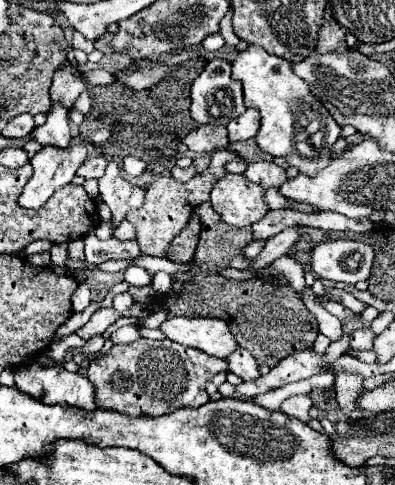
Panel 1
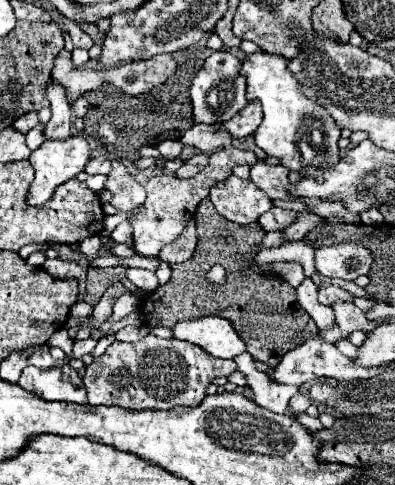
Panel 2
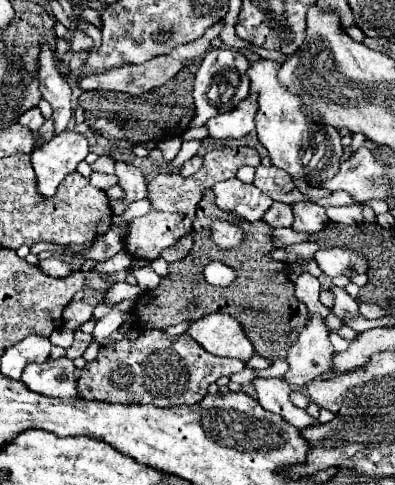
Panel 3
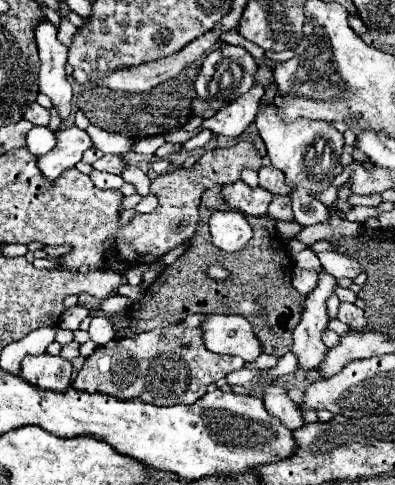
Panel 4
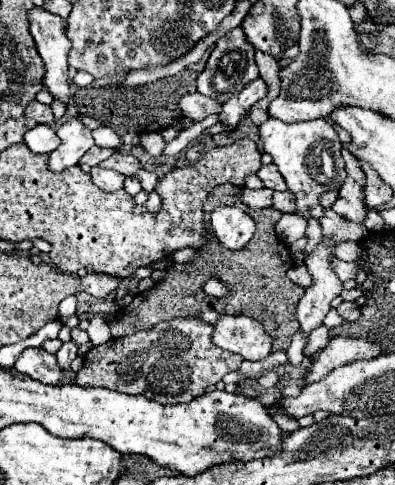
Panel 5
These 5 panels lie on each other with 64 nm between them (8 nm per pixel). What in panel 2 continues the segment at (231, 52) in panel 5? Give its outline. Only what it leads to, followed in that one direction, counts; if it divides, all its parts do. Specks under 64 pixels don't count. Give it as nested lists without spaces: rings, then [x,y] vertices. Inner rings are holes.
[[[228,50],[212,52],[200,72],[194,76],[190,86],[190,98],[194,106],[194,124],[214,124],[220,120],[230,120],[240,108],[248,104],[246,100],[246,80],[240,74],[242,60],[238,60]]]

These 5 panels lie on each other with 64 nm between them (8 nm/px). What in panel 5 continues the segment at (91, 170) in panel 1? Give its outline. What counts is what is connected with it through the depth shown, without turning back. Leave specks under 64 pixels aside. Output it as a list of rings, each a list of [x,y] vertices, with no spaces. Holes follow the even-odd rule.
[[[114,152],[100,166],[102,168],[112,168],[112,170],[124,174],[124,176],[132,176],[132,174],[136,174],[136,172],[142,170],[142,164],[132,154],[122,154],[122,152]]]

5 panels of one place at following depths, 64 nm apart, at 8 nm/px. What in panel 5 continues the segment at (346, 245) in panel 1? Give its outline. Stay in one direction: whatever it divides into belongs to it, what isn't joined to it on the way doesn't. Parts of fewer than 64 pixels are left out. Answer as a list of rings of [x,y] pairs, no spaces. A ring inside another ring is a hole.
[[[338,260],[336,266],[334,266],[334,272],[336,272],[336,276],[342,282],[354,280],[356,278],[356,272],[358,272],[358,264],[356,262],[342,262],[342,260]]]

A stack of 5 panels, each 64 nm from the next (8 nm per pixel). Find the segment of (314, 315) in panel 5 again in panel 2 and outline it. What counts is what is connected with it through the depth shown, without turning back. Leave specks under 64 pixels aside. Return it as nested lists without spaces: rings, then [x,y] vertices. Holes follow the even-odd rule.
[[[320,332],[312,334],[304,344],[296,346],[294,350],[286,352],[276,368],[276,372],[270,376],[278,382],[284,384],[294,384],[294,386],[302,386],[302,384],[310,384],[310,382],[318,382],[320,378],[334,378],[334,380],[360,380],[360,378],[370,378],[372,374],[376,374],[378,368],[356,368],[354,364],[348,364],[348,358],[342,356],[334,344],[326,342]]]

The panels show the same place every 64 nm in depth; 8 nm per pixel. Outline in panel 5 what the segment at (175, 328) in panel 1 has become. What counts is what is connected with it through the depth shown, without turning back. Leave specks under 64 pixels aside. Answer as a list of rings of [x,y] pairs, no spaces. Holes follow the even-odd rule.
[[[220,316],[220,320],[214,324],[212,340],[218,348],[240,354],[244,360],[268,358],[274,342],[260,320],[250,316]]]

